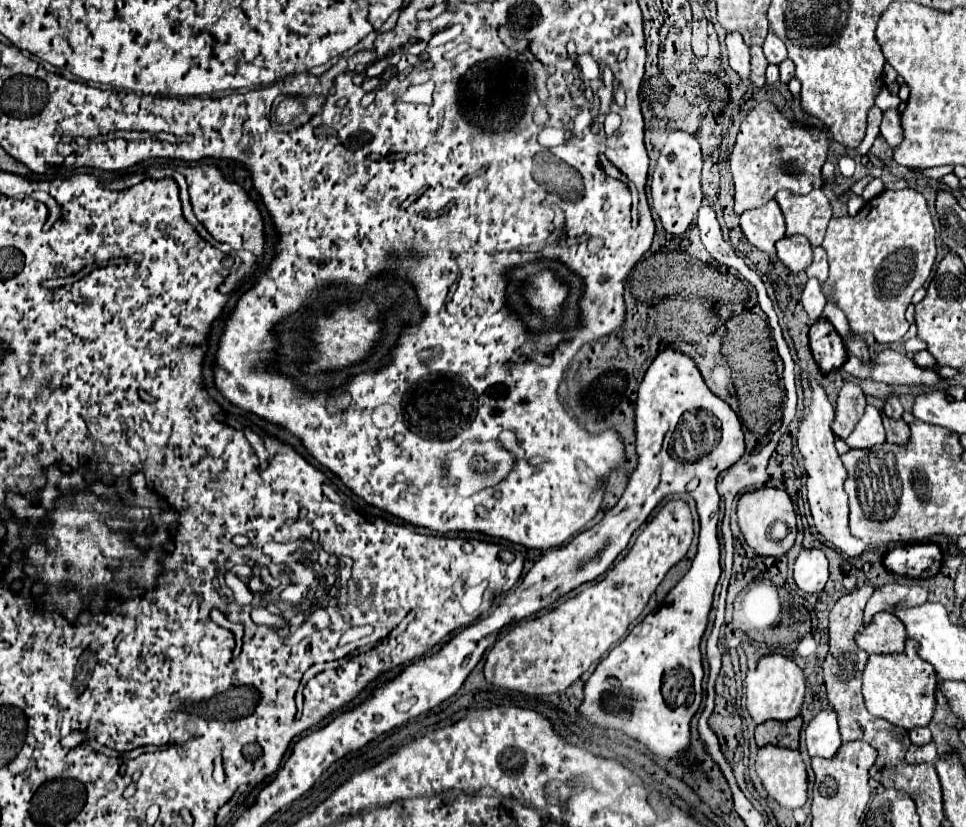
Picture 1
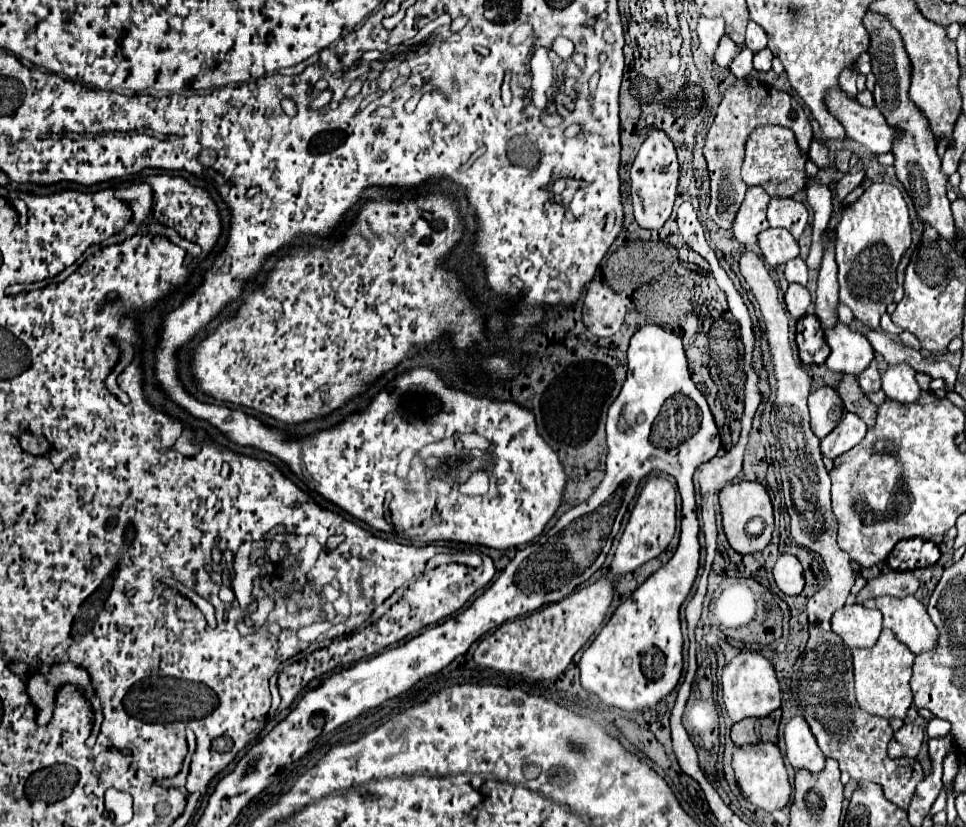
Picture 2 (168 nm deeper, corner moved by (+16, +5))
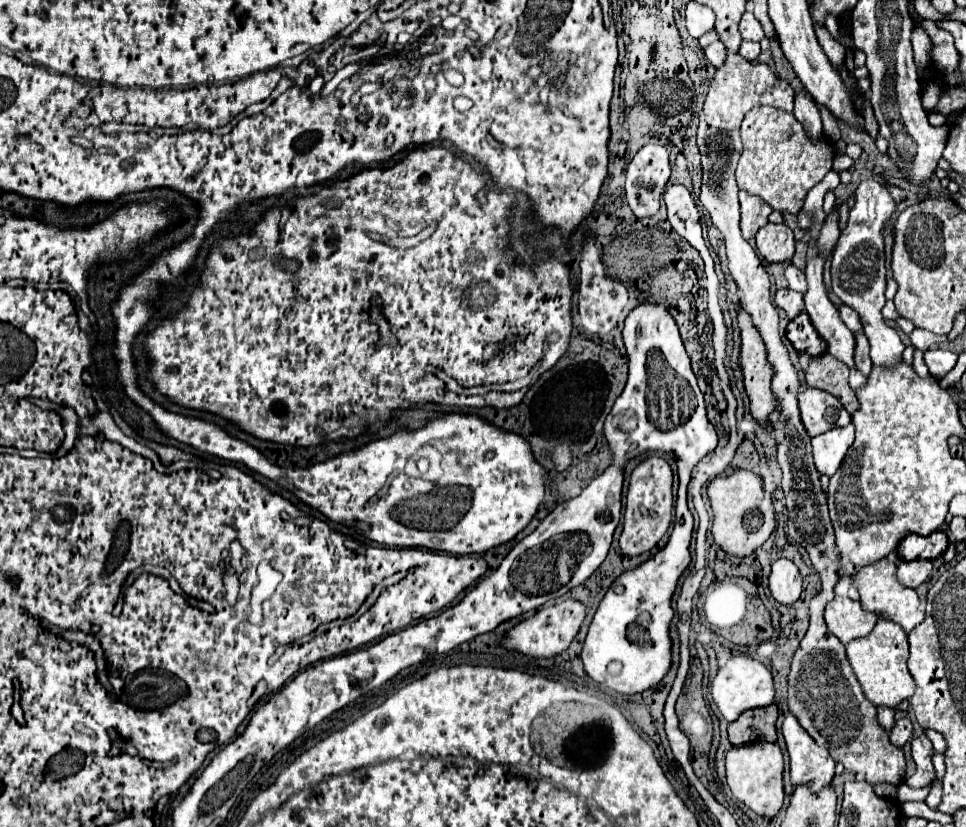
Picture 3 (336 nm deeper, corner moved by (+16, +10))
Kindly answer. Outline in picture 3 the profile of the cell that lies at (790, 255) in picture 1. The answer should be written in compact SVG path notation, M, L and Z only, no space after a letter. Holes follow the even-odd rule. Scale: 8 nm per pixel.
M766 224L756 234L756 248L766 262L786 262L794 254L794 234L786 224Z

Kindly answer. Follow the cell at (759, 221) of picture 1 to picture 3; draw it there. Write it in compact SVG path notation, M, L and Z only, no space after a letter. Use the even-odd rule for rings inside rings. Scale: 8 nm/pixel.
M740 190L740 208L742 208L742 236L744 240L752 240L756 236L756 232L768 222L768 216L772 212L772 208L760 200L760 196L748 194L744 190Z

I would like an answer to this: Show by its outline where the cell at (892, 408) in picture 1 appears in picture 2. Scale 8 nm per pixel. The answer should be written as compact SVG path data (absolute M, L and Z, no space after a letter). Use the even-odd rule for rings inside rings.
M872 361L872 365L858 375L858 383L860 383L864 393L876 393L876 391L882 389L880 387L880 375L878 375L878 369L876 369L876 361Z

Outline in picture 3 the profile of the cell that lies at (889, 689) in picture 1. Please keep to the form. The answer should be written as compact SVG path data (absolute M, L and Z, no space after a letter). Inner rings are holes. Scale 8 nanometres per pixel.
M880 618L874 626L874 630L868 636L854 638L848 648L848 660L858 676L858 682L866 694L866 698L876 706L888 706L896 708L902 700L908 700L914 692L914 680L906 668L908 660L908 638L906 632L900 628L900 624Z

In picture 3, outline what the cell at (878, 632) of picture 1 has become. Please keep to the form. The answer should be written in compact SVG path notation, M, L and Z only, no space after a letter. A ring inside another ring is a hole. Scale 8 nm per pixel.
M836 596L826 604L824 620L828 630L842 642L848 644L854 638L870 634L878 616L862 610L860 602L854 602L846 596Z

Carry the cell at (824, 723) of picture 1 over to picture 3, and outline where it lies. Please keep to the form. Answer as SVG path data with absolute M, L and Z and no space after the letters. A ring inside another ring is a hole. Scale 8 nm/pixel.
M792 714L784 718L782 734L790 756L790 784L794 788L804 784L814 794L830 786L836 762L824 748L820 748L808 736L808 732L798 724L798 720Z

